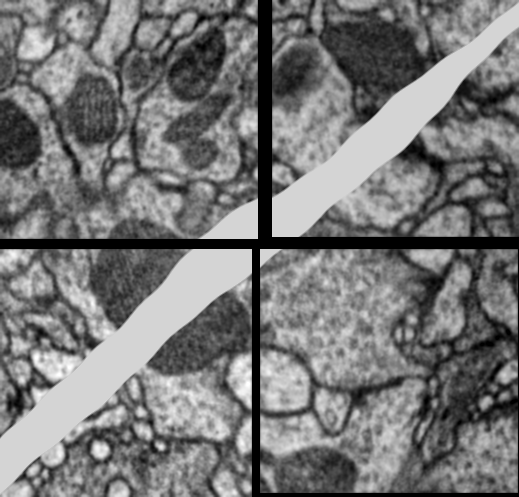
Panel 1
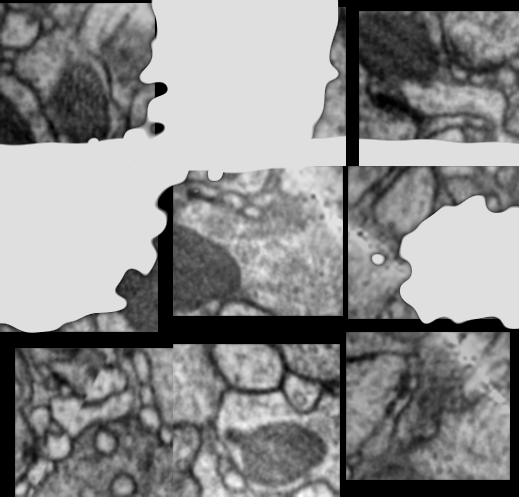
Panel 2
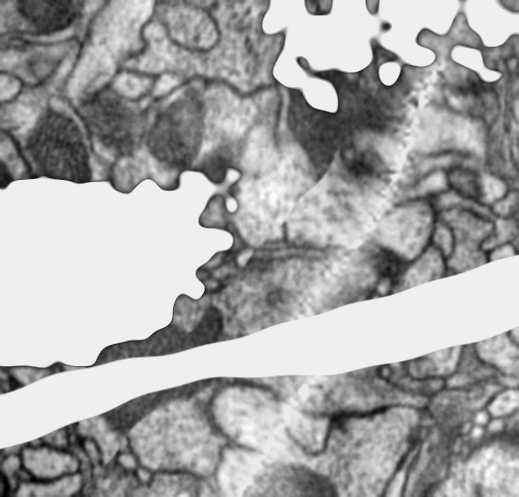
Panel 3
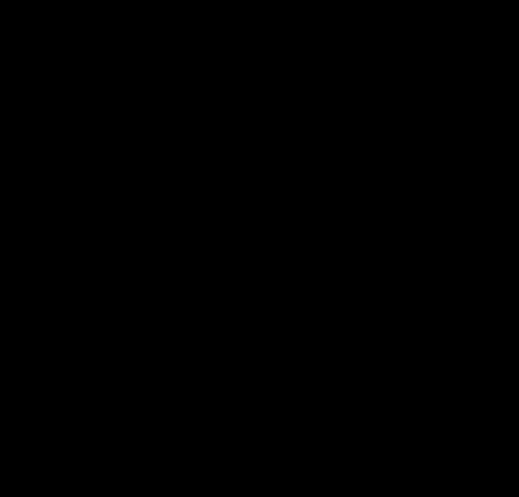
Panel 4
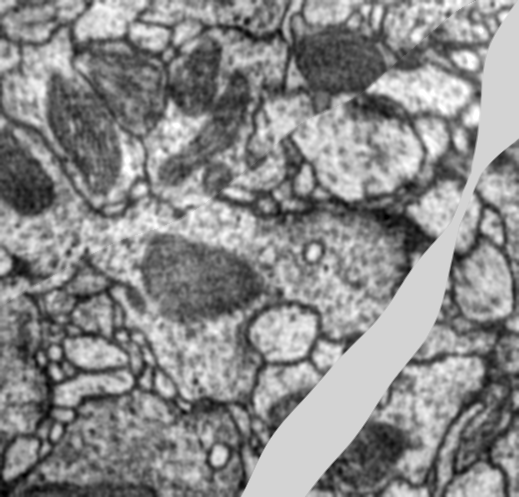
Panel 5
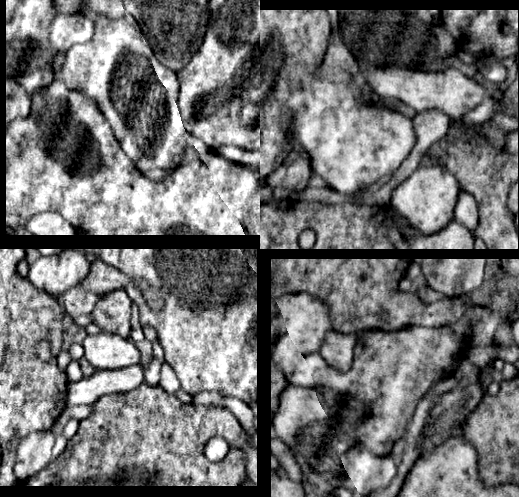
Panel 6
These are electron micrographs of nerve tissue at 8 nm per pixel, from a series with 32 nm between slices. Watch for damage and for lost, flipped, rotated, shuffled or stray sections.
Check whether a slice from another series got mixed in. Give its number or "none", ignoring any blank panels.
none

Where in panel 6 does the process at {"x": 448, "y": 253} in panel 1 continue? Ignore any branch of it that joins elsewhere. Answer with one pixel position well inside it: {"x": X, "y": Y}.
{"x": 427, "y": 200}

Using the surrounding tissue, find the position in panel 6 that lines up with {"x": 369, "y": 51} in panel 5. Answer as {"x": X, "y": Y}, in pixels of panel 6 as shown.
{"x": 425, "y": 34}

